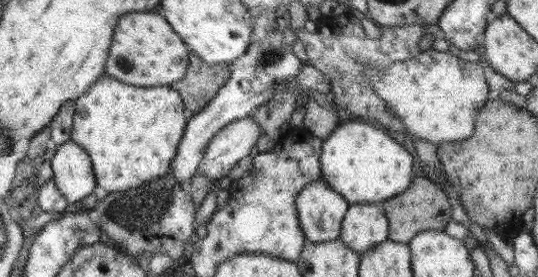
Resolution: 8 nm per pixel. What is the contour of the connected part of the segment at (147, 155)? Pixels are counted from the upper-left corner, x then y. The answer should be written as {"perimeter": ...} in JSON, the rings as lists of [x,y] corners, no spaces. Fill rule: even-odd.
{"perimeter":[[[103,75],[91,85],[87,95],[76,99],[70,139],[89,153],[97,186],[108,194],[121,192],[136,189],[149,180],[168,173],[167,169],[177,153],[177,145],[183,137],[188,118],[182,97],[175,89],[165,86],[137,88]]]}

